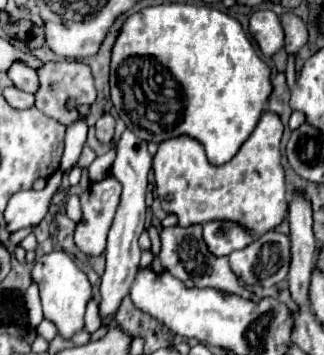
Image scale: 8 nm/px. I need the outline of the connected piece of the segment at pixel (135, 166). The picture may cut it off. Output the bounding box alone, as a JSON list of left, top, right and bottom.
[100,130,152,326]

